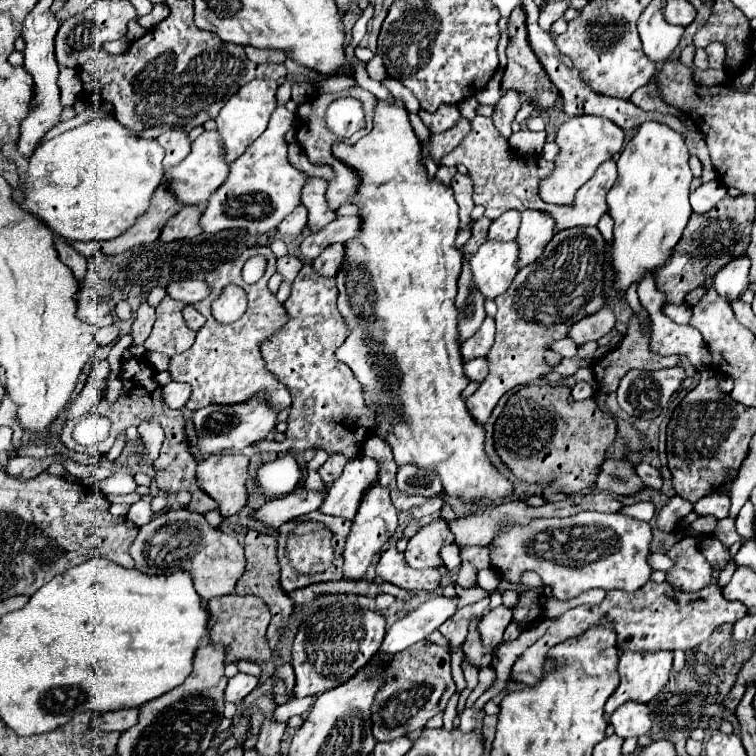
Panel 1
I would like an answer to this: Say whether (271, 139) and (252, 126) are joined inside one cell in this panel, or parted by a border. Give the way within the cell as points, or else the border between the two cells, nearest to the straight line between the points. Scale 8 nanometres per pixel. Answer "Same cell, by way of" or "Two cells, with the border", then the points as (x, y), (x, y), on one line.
Two cells, with the border (229, 165), (240, 158), (250, 147), (250, 144), (253, 144), (266, 131), (272, 114), (277, 107)

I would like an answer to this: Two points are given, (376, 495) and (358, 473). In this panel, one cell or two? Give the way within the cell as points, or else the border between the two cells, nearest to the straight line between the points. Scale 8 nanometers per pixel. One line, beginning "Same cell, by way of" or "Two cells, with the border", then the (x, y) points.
Two cells, with the border (352, 521), (354, 519), (355, 513), (358, 512), (358, 506), (362, 501), (363, 493), (372, 484), (375, 484), (377, 481), (379, 481)

